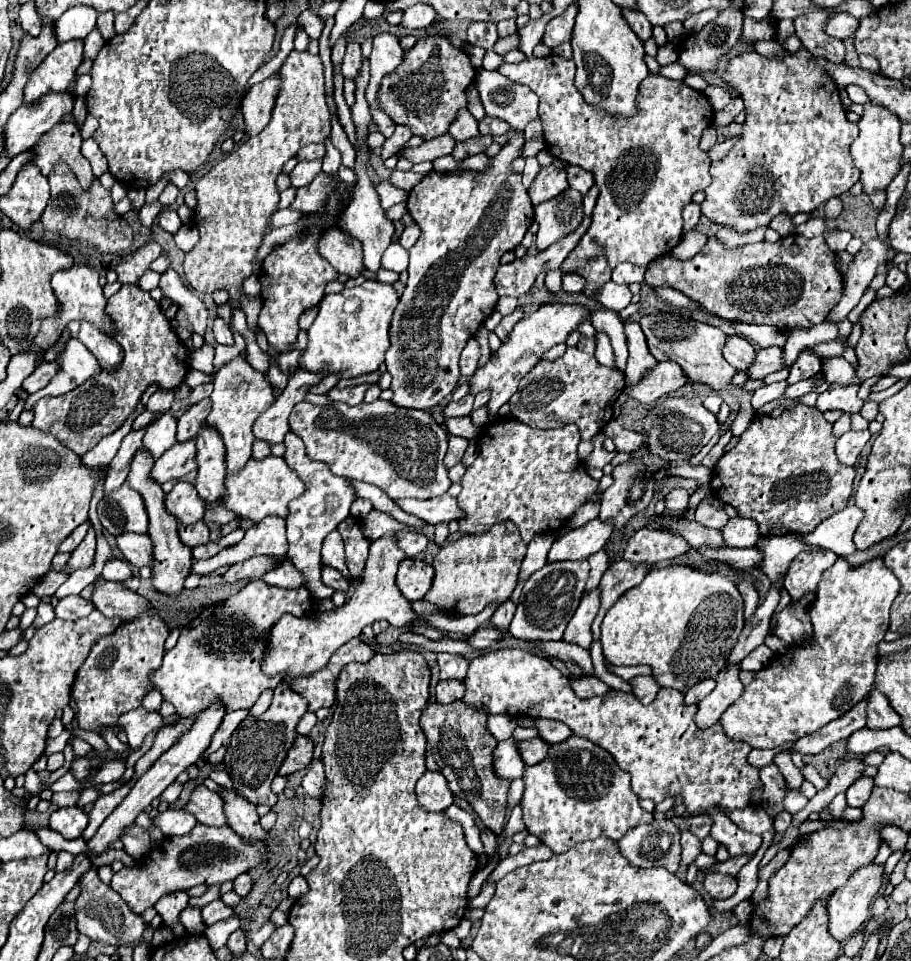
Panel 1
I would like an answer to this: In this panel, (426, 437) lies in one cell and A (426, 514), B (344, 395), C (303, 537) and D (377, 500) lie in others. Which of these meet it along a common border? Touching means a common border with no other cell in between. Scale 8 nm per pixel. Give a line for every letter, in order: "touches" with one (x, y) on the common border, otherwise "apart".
A: touches (420, 499)
B: touches (346, 403)
C: touches (317, 460)
D: touches (376, 486)

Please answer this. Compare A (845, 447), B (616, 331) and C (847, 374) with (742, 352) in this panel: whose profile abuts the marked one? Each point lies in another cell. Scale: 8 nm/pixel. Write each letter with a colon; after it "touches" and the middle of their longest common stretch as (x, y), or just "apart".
A: apart
B: apart
C: apart

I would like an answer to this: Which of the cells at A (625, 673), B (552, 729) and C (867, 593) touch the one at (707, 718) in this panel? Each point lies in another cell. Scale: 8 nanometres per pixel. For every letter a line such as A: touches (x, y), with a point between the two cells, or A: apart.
A: apart
B: apart
C: touches (731, 704)

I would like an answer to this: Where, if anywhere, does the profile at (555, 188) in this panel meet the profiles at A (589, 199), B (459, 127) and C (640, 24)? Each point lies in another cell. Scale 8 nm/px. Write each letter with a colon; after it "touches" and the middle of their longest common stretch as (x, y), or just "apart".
A: apart
B: apart
C: apart

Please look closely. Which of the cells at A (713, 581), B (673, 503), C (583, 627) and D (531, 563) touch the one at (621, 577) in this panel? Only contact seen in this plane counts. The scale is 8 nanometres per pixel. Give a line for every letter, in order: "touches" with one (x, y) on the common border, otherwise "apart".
A: touches (616, 601)
B: apart
C: touches (596, 615)
D: apart

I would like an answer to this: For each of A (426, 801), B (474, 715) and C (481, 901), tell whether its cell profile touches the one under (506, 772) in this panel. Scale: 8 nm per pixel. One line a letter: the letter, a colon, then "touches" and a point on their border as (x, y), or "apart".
A: apart
B: touches (492, 766)
C: apart

